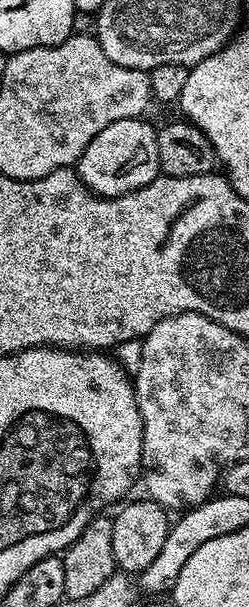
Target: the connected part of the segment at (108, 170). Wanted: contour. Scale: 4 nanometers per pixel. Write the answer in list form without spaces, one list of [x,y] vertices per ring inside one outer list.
[[[144,118],[115,121],[115,125],[107,125],[107,129],[95,136],[87,149],[83,149],[75,170],[94,195],[100,195],[102,199],[114,199],[147,186],[161,174],[157,132],[154,124],[145,122]]]

